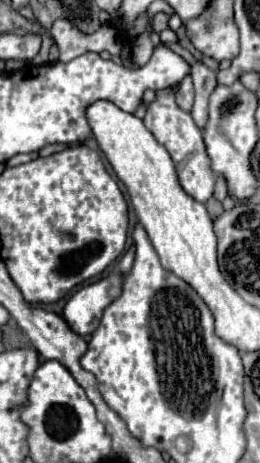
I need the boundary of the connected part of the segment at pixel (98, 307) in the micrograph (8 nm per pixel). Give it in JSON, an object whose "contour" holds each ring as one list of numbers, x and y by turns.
{"contour":[[109,273,107,277,81,287,65,305,63,317,67,325,77,335,93,333,99,325,103,309,119,297,123,277,119,273]]}

